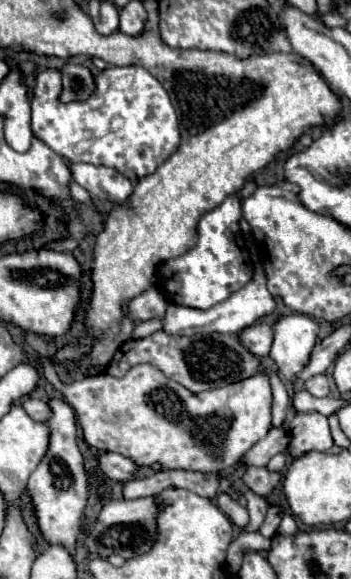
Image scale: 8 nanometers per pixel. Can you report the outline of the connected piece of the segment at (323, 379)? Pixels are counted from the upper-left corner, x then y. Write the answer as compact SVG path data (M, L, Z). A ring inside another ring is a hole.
M315 375L315 377L307 379L305 389L313 397L327 397L329 395L329 379L327 379L327 375Z

